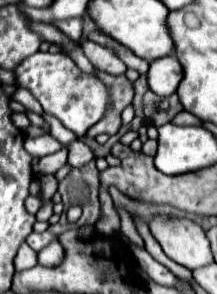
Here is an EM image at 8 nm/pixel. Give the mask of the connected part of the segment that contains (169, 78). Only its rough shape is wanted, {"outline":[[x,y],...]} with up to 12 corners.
{"outline":[[176,56],[150,64],[148,86],[172,96],[184,78]]}

